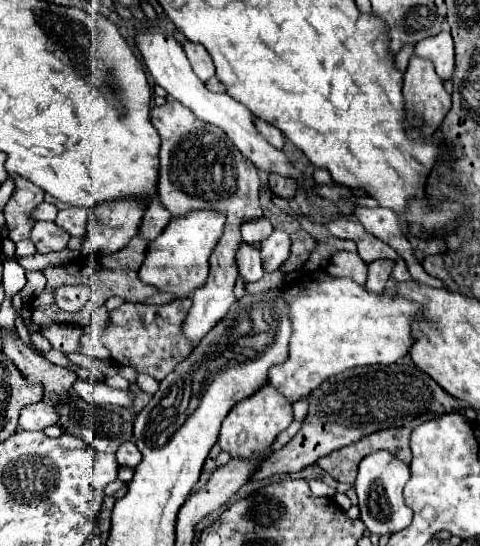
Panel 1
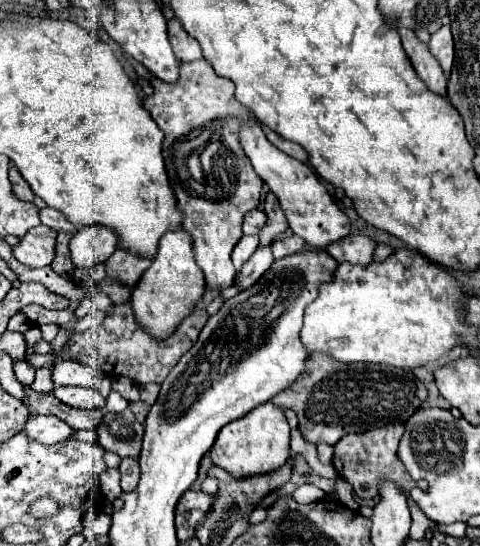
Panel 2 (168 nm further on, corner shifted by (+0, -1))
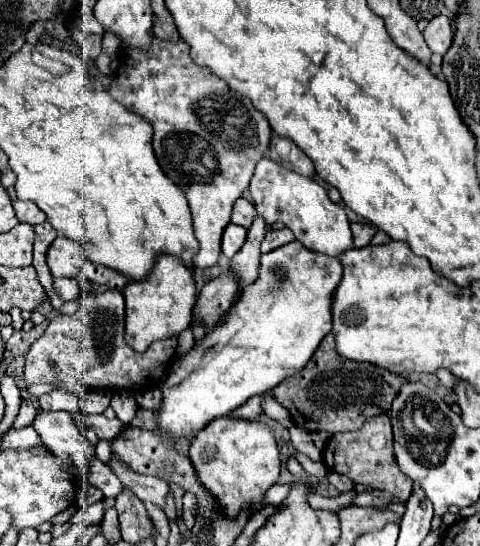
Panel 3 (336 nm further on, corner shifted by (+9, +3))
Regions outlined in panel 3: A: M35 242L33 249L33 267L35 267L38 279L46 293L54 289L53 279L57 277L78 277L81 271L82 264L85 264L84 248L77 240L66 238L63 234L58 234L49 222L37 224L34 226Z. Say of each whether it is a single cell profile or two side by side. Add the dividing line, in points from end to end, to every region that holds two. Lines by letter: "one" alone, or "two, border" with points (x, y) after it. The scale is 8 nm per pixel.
A: two, border (58, 234), (48, 246), (45, 255), (46, 265), (49, 271), (56, 277)

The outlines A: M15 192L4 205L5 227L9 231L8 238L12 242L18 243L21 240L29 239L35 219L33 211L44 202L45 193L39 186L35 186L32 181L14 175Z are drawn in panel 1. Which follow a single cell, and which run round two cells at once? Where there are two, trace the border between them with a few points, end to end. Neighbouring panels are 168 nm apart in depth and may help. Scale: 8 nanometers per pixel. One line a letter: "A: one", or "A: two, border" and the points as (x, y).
A: one

